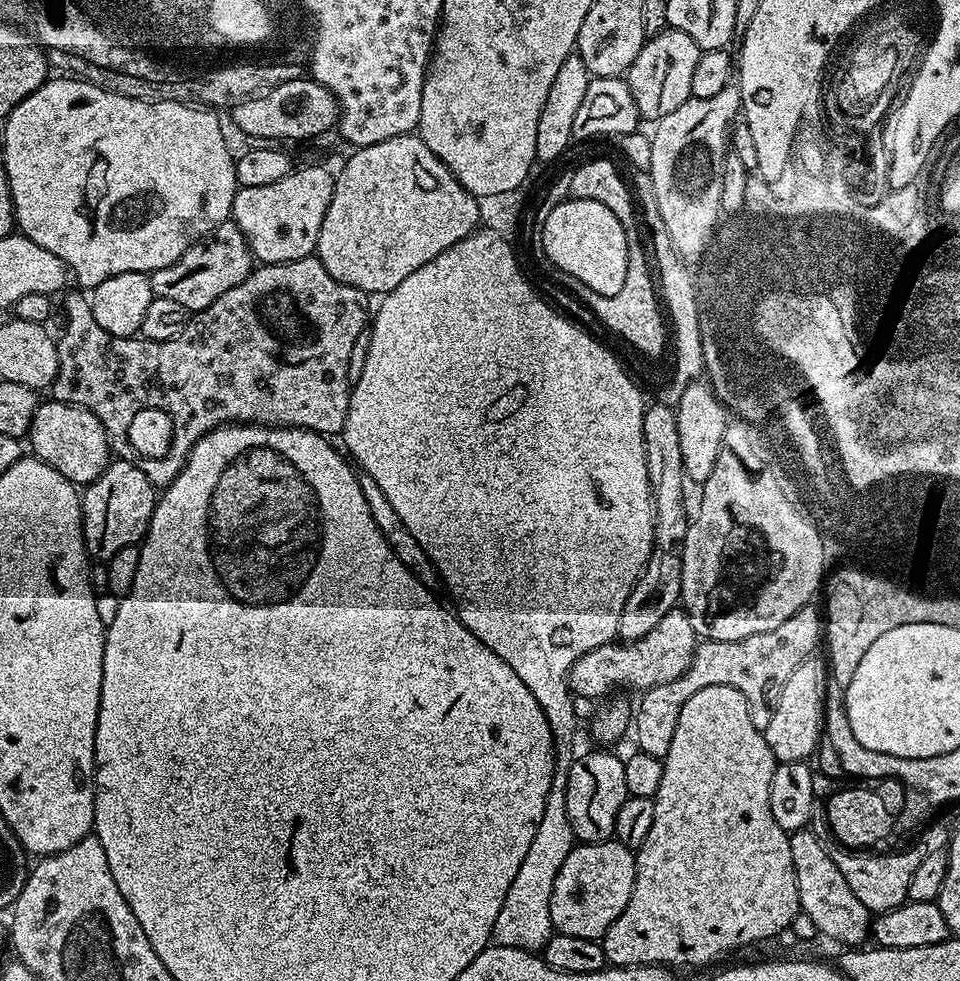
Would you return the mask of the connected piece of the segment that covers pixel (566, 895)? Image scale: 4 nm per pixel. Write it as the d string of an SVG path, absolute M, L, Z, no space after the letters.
M614 838L597 844L577 843L566 854L554 890L550 894L550 918L559 935L599 941L610 930L614 918L626 910L634 890L636 857L633 849L622 846Z

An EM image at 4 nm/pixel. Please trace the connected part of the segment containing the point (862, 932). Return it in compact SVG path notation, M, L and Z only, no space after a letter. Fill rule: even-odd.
M810 830L793 832L788 841L790 858L794 858L800 910L806 913L810 922L814 922L821 937L829 936L830 939L844 944L840 946L863 945L870 936L870 913L866 906L862 906L862 902L858 902L854 890L850 890L850 882L842 878L842 870L834 866L834 858L826 854L822 842L818 842L818 838L814 838Z

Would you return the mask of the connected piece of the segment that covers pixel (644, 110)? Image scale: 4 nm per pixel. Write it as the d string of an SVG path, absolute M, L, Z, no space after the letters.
M667 27L657 36L645 39L642 50L638 50L638 58L634 58L626 73L628 89L643 121L660 120L693 97L690 82L700 54L701 50L694 38L690 38L690 34L682 34L682 30Z

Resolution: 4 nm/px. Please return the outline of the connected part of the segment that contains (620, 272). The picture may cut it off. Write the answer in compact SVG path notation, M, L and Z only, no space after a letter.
M564 198L561 204L553 203L543 213L544 223L539 225L542 232L542 245L546 255L558 270L577 277L585 286L590 286L599 295L613 296L622 290L622 282L626 282L626 234L622 230L622 222L614 218L602 202Z

